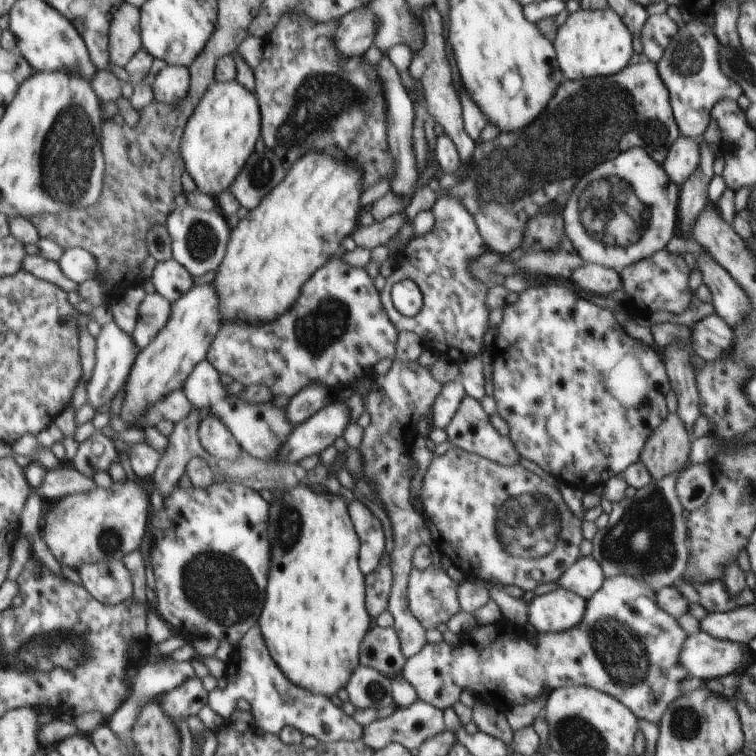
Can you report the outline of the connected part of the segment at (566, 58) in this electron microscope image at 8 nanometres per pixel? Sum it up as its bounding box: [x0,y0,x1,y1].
[553,8,633,81]

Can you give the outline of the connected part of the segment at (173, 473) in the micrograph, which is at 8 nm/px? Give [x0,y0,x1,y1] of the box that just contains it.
[151,408,209,497]

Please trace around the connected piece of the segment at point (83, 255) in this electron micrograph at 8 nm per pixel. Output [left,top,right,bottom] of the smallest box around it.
[58,247,98,283]

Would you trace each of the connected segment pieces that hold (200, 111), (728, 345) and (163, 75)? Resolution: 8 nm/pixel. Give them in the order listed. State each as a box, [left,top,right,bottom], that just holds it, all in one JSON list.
[[181,80,261,199],[690,312,733,361],[151,65,192,107]]

